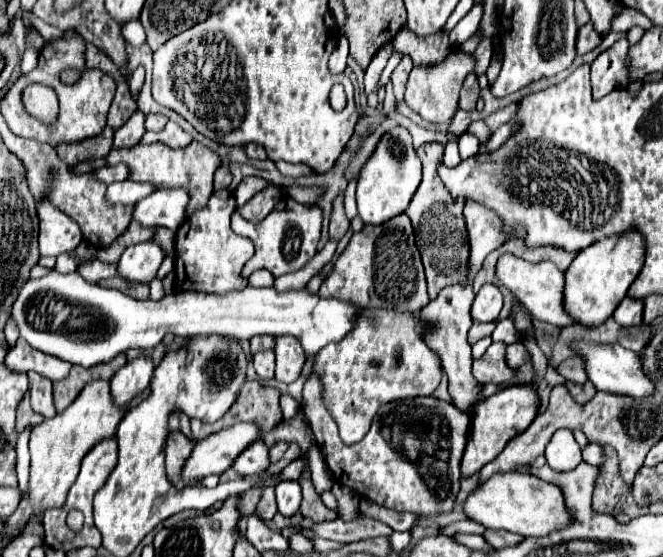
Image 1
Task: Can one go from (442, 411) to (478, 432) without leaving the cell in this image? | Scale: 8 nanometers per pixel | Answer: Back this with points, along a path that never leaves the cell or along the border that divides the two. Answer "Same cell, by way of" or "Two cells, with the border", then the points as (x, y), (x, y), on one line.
Two cells, with the border (461, 478), (460, 462), (463, 458), (463, 453), (467, 442), (467, 435), (471, 424), (469, 412)

